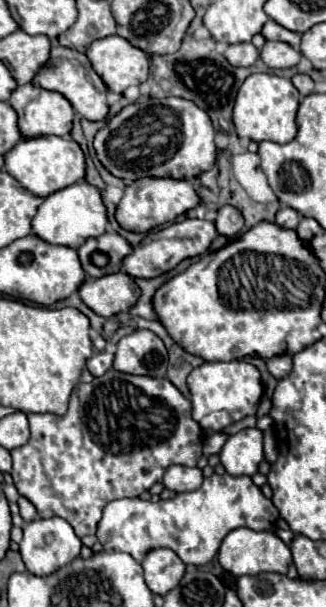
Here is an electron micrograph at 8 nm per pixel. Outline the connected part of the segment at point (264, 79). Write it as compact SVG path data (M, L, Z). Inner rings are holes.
M251 74L239 88L235 110L233 110L233 124L243 140L271 140L271 142L291 142L297 134L297 108L299 108L299 92L287 78L271 76L271 74Z

